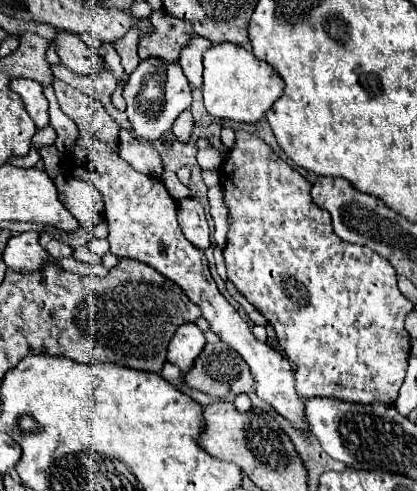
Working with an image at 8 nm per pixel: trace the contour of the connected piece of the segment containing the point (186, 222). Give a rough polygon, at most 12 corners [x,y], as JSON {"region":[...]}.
{"region":[[194,199],[178,203],[184,237],[198,249],[210,245],[204,207]]}

